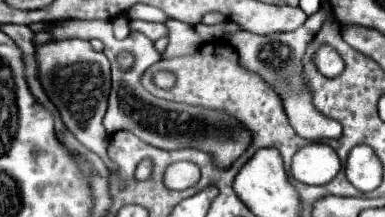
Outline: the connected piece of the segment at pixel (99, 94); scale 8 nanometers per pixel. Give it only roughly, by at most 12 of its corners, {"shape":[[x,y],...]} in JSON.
{"shape":[[88,40],[36,46],[64,126],[108,168],[110,62]]}

